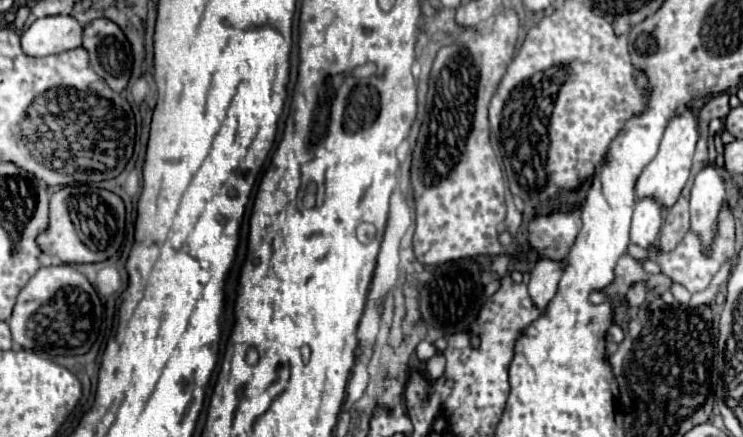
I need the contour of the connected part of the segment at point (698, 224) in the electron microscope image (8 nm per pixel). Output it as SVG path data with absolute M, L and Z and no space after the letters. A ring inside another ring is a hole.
M707 165L695 175L691 189L691 231L705 243L711 243L715 235L715 219L725 199L725 185L721 173Z

